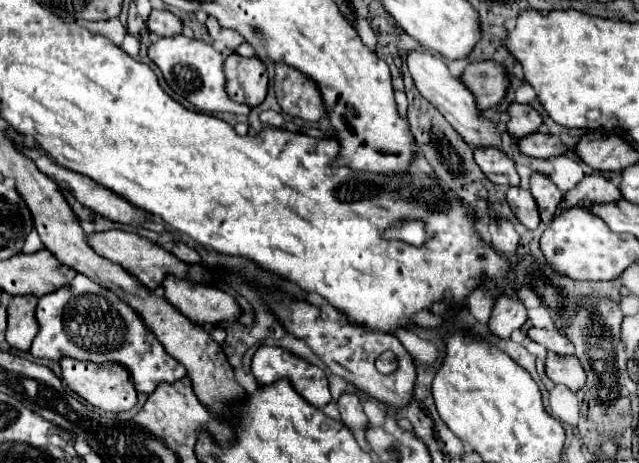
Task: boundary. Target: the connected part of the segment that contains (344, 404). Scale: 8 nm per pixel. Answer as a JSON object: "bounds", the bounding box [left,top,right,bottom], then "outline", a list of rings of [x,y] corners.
{"bounds":[336,393,368,429],"outline":[[[342,393],[340,399],[336,401],[336,405],[338,405],[338,411],[340,411],[340,419],[346,427],[364,429],[368,425],[368,419],[362,411],[362,403],[360,403],[356,393]]]}

